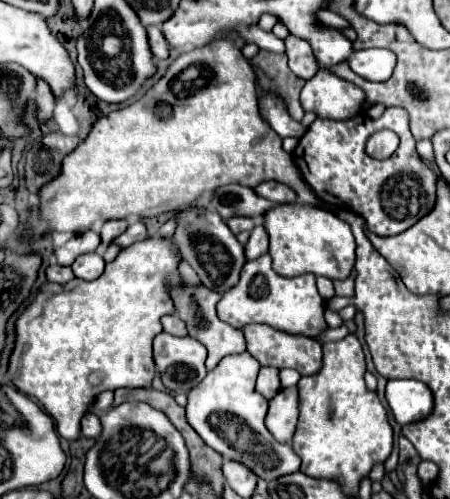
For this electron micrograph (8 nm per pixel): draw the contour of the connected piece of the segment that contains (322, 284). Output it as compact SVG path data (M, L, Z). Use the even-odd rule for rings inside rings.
M317 277L317 289L321 293L321 297L325 301L329 301L333 295L335 295L335 289L333 289L333 281L327 279L327 277Z

